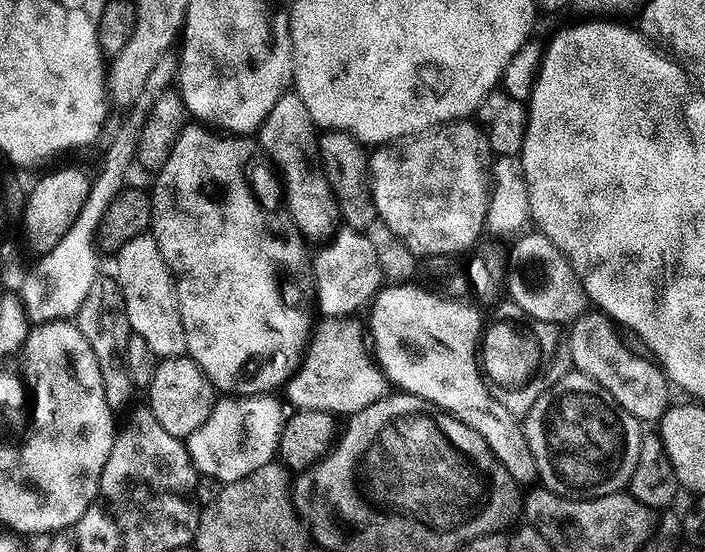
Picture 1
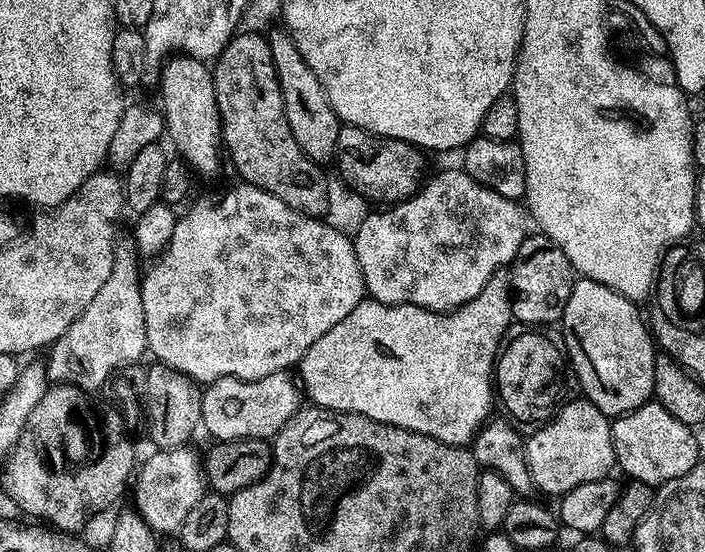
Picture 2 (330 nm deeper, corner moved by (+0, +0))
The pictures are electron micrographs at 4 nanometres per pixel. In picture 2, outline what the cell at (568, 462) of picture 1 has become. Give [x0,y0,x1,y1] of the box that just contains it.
[524,398,616,494]

